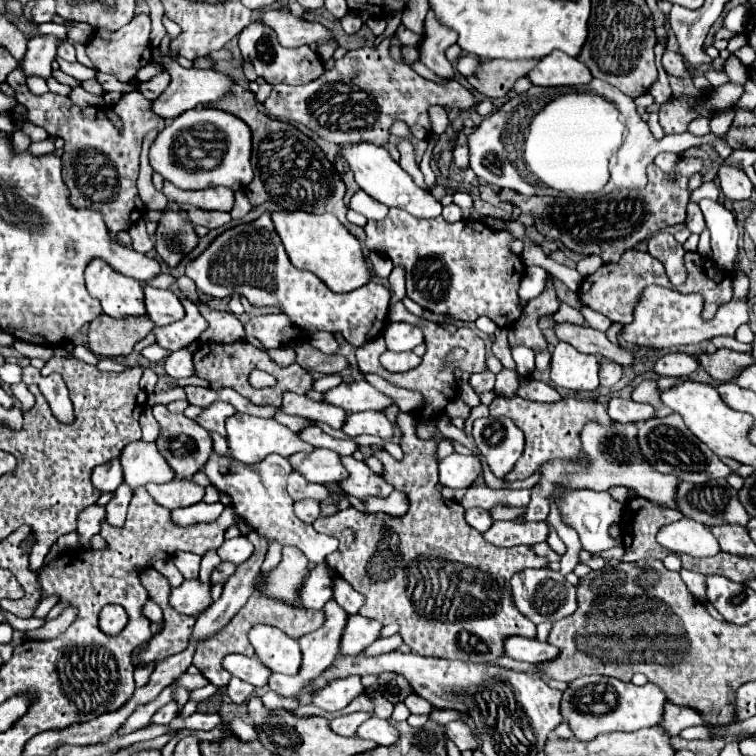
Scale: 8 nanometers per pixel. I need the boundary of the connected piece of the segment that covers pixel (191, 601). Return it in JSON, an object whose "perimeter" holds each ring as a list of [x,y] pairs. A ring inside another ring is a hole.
{"perimeter":[[[197,579],[185,581],[183,585],[171,589],[169,605],[171,605],[177,613],[185,613],[185,615],[197,617],[197,615],[201,615],[201,613],[211,605],[209,587],[211,587],[211,585],[199,583]]]}

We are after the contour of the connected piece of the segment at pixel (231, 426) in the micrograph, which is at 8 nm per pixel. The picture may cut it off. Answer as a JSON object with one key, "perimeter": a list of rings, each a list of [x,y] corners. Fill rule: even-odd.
{"perimeter":[[[235,413],[225,421],[225,429],[227,429],[229,451],[241,463],[257,463],[269,453],[279,453],[283,457],[289,457],[293,453],[299,453],[299,451],[309,453],[313,449],[309,443],[301,441],[291,429],[287,429],[281,423],[277,423],[275,419],[259,419],[259,417],[253,417],[253,415]]]}

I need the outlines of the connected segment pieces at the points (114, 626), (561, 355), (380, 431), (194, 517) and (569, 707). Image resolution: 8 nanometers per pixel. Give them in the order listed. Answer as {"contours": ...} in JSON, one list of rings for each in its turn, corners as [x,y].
{"contours":[[[[107,605],[107,607],[101,611],[99,627],[101,627],[103,633],[107,633],[107,635],[117,635],[125,625],[127,625],[127,613],[125,613],[125,609],[121,609],[119,605]]],[[[559,341],[551,353],[551,381],[571,391],[593,391],[599,385],[599,359]]],[[[377,411],[349,413],[341,431],[349,437],[377,435],[377,437],[383,437],[383,439],[391,439],[393,437],[393,423],[385,417],[385,413],[377,413]]],[[[199,501],[197,505],[191,505],[191,507],[183,507],[183,509],[177,509],[177,511],[171,511],[171,521],[175,525],[193,525],[193,523],[209,523],[209,521],[215,521],[221,511],[225,511],[225,505],[221,501],[217,503],[205,503],[205,501]]],[[[585,675],[571,681],[569,687],[565,689],[561,699],[561,715],[563,721],[569,723],[577,741],[591,741],[601,733],[639,731],[641,727],[657,725],[659,717],[663,715],[665,701],[667,701],[665,693],[653,683],[637,687],[633,683],[625,683],[615,677]]]]}

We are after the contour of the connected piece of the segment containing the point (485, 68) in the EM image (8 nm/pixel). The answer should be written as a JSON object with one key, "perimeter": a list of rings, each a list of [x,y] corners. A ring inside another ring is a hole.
{"perimeter":[[[525,59],[525,61],[485,61],[477,69],[473,77],[469,77],[469,83],[487,97],[505,97],[513,83],[527,75],[539,59]]]}

